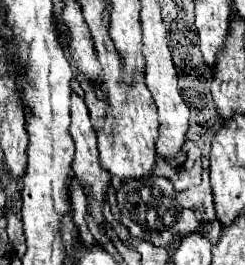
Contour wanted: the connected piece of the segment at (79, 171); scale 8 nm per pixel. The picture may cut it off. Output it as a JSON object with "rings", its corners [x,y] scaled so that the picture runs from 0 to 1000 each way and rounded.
{"rings":[[[306,351],[290,358],[290,517],[306,532],[306,600],[298,653],[322,668],[331,698],[355,721],[363,789],[420,864],[420,736],[445,698],[445,653],[404,623],[396,517],[380,502],[355,396]]]}

